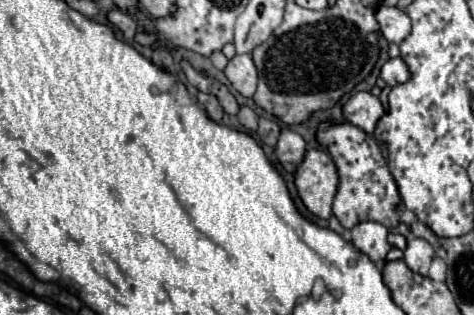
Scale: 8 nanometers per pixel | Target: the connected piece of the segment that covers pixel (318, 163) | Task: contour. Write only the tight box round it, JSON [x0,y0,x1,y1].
[295,149,337,219]

